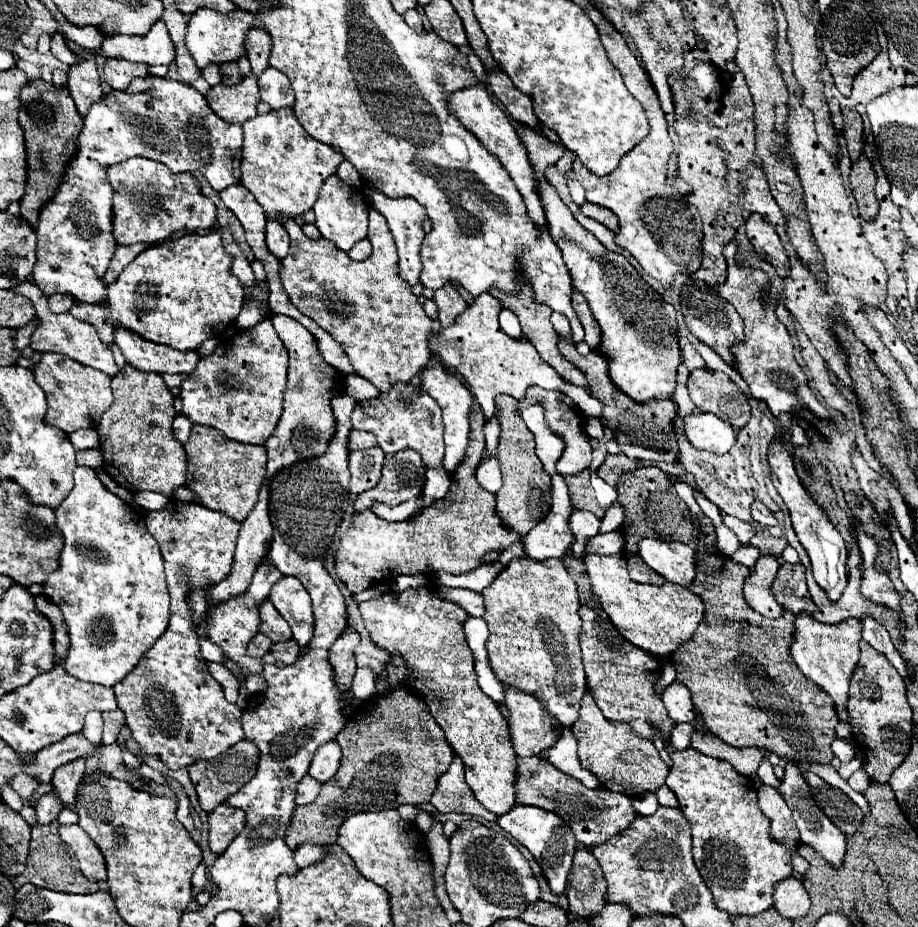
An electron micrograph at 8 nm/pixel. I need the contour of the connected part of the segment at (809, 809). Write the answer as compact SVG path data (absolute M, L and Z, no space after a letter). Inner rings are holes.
M794 762L786 764L786 774L784 774L782 784L780 784L780 794L784 796L788 808L794 814L794 822L796 822L796 826L800 830L802 844L812 846L832 868L838 868L844 862L846 836L836 826L830 826L830 820L826 818L826 814L822 814L822 810L814 804L814 800L810 798L810 788L808 788L806 780L802 778L802 774L798 772L798 768L794 766Z

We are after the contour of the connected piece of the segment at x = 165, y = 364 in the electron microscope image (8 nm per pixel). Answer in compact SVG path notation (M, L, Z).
M126 328L116 330L116 346L126 362L142 372L190 374L200 360L196 350L172 350L170 346L148 342Z

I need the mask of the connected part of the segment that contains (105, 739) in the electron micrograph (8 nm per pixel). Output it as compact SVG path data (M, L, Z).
M120 708L112 710L112 712L102 712L104 718L104 734L102 734L102 744L114 744L120 728L124 726L124 712Z

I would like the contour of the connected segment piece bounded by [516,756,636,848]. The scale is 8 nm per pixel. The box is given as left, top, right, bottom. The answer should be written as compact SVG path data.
M542 756L516 758L516 804L538 806L558 814L564 822L568 822L576 840L588 848L606 842L616 832L622 832L636 818L628 796L610 790L590 790L580 780L560 772Z

